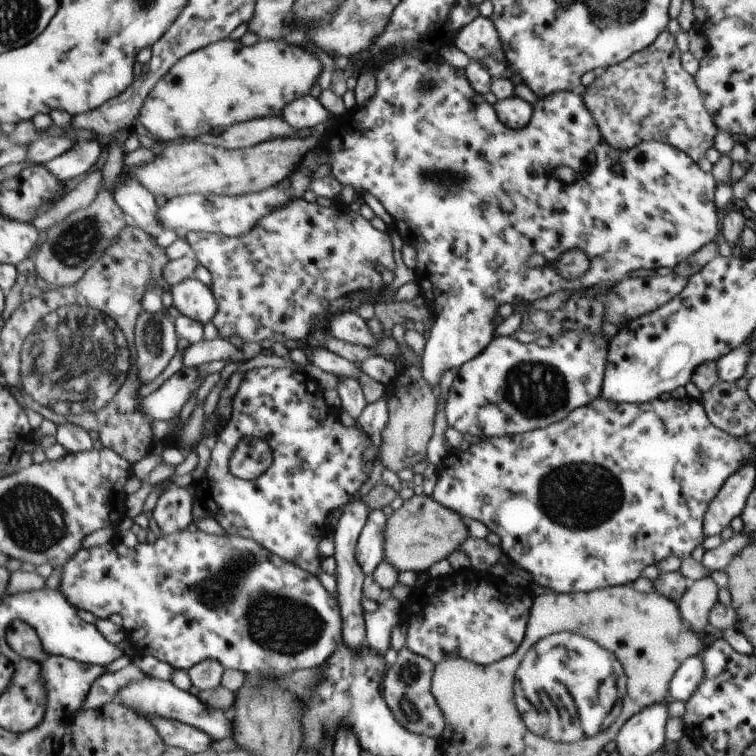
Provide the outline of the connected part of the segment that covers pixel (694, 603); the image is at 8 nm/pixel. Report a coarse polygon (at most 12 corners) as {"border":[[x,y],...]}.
{"border":[[694,580],[676,602],[698,634],[718,602],[716,581]]}

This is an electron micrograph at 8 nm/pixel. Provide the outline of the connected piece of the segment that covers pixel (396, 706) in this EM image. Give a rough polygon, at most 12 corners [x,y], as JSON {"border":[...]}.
{"border":[[404,646],[382,684],[395,722],[433,740],[445,728],[435,665]]}

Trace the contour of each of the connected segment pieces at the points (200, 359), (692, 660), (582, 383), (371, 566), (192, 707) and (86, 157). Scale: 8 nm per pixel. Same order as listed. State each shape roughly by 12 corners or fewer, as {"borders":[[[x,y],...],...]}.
{"borders":[[[225,337],[203,339],[184,350],[185,367],[226,360],[243,351]],[[701,656],[680,664],[667,699],[686,701],[704,675]],[[493,337],[457,369],[448,426],[479,439],[599,397],[609,338]],[[369,510],[355,545],[365,575],[382,561],[387,518]],[[145,676],[115,700],[147,718],[194,726],[214,741],[236,734],[234,713]],[[78,139],[45,166],[58,179],[89,172],[101,158],[96,139]]]}

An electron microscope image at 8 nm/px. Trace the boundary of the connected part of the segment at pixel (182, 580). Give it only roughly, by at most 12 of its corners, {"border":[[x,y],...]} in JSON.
{"border":[[241,535],[81,548],[59,590],[136,654],[247,677],[342,644],[319,577]]}

